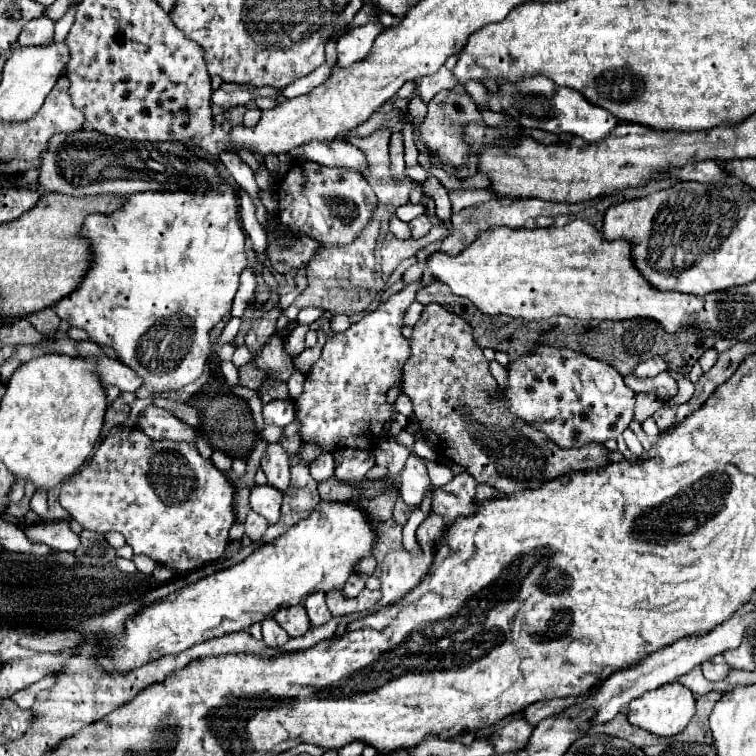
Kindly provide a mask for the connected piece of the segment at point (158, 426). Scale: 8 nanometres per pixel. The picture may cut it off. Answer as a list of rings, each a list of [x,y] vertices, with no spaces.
[[[150,405],[138,421],[138,427],[146,431],[150,439],[170,439],[170,441],[186,441],[186,443],[196,443],[198,431],[178,417],[170,415],[168,411]]]

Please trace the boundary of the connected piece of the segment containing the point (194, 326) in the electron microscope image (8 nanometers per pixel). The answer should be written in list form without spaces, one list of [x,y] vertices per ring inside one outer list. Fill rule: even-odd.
[[[222,183],[218,189],[212,185],[206,191],[186,191],[186,193],[184,191],[178,191],[178,193],[138,193],[138,195],[132,195],[112,215],[88,215],[80,233],[82,233],[82,239],[86,239],[90,243],[90,267],[84,273],[82,283],[70,295],[66,295],[64,299],[60,299],[54,305],[58,317],[62,321],[68,321],[72,327],[84,329],[94,343],[100,343],[100,345],[114,349],[118,355],[118,361],[122,361],[132,371],[136,371],[136,375],[142,379],[142,387],[136,391],[138,399],[158,397],[162,393],[178,391],[178,389],[194,383],[204,373],[206,361],[212,353],[212,345],[228,343],[226,339],[212,339],[210,331],[218,321],[222,321],[226,315],[230,315],[232,301],[234,301],[234,295],[238,291],[238,277],[240,277],[242,269],[246,269],[246,255],[244,255],[246,237],[244,237],[242,223],[238,217],[238,197],[236,197],[232,185]]]

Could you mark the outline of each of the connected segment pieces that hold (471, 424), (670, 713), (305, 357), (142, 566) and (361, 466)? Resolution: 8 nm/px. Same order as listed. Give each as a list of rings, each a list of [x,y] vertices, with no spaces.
[[[438,303],[426,305],[418,323],[414,325],[410,347],[412,347],[412,355],[402,369],[402,381],[404,381],[404,393],[412,399],[414,415],[420,423],[424,439],[432,443],[432,447],[436,449],[440,457],[450,459],[456,465],[464,467],[480,483],[488,483],[500,493],[512,495],[512,493],[518,493],[520,489],[522,491],[538,489],[544,483],[558,479],[562,475],[568,475],[572,471],[590,471],[590,469],[600,469],[612,463],[608,459],[610,451],[604,445],[566,451],[550,443],[540,431],[534,431],[532,427],[526,427],[524,423],[510,419],[506,411],[498,411],[498,407],[494,407],[494,403],[488,401],[488,391],[496,387],[496,379],[492,377],[488,369],[488,361],[482,355],[482,349],[478,347],[472,335],[470,323],[462,319],[460,315],[444,309]]]
[[[666,683],[654,691],[646,691],[646,695],[640,695],[638,699],[634,699],[634,703],[630,703],[628,707],[628,719],[632,725],[638,725],[654,735],[676,735],[680,733],[688,721],[696,715],[696,697],[694,693],[682,685],[682,683]]]
[[[322,329],[316,331],[318,334],[318,340],[314,347],[306,348],[300,355],[293,359],[293,364],[304,374],[308,373],[310,367],[320,358],[322,347],[326,342],[326,335]]]
[[[134,557],[134,565],[138,567],[138,571],[148,573],[148,575],[158,567],[158,563],[154,559],[150,559],[150,557]]]
[[[336,451],[334,453],[336,463],[336,479],[342,483],[360,483],[370,467],[374,467],[374,455],[372,451]]]

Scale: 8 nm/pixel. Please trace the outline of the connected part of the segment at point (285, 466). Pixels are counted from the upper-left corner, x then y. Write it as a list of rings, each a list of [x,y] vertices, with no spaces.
[[[278,443],[268,445],[268,449],[262,455],[260,467],[266,473],[270,487],[276,487],[278,491],[286,491],[290,483],[290,461],[286,451]]]

